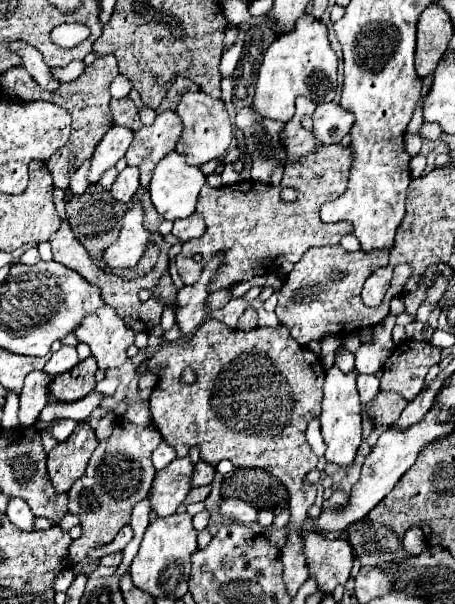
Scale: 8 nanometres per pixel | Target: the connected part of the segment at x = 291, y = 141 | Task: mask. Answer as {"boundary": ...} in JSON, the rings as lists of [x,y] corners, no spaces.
{"boundary":[[[300,96],[296,99],[295,107],[295,116],[281,130],[281,144],[285,148],[287,164],[295,164],[297,160],[309,156],[309,152],[315,152],[317,148],[323,146],[323,144],[317,144],[313,130],[305,130],[301,126],[301,107],[317,107],[317,104],[309,98]]]}

